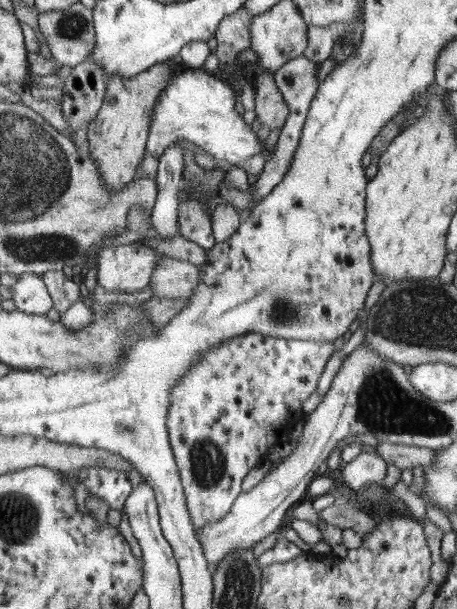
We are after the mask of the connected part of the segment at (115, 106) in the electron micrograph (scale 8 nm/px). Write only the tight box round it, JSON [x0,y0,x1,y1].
[88,61,172,190]

